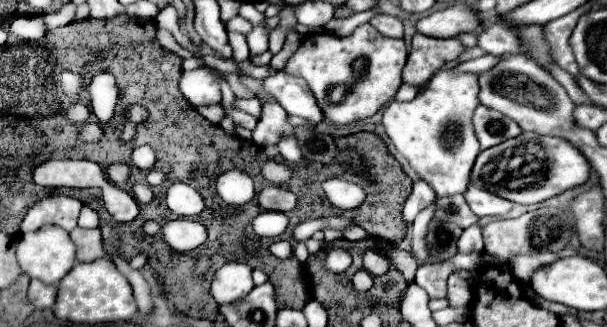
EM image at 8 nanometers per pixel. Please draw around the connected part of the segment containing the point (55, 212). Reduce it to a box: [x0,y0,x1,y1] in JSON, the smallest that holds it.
[20,195,82,233]

